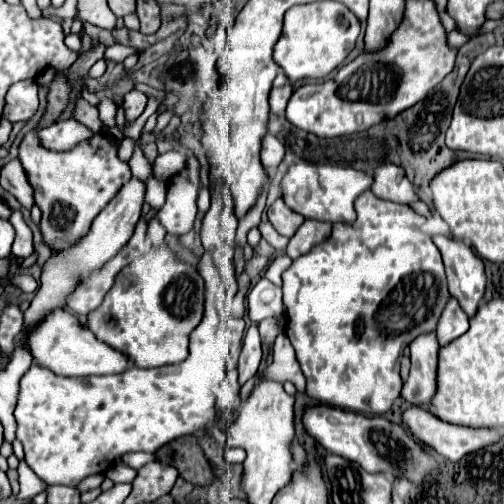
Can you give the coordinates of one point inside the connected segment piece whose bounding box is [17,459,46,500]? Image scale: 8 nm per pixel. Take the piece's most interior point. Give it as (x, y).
(30, 485)

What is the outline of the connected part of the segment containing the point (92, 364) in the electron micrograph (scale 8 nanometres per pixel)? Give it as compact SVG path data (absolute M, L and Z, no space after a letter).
M54 310L42 324L38 324L28 334L28 348L40 366L50 368L60 376L120 374L134 366L132 360L128 360L128 356L116 352L116 348L110 348L102 340L96 340L96 336L92 336L92 332L86 326L82 326L76 320L76 316L68 310Z

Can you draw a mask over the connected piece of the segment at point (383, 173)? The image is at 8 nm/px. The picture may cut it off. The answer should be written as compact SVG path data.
M382 164L374 172L374 186L372 192L382 198L396 204L412 204L420 198L416 196L410 180L406 178L404 170L394 164Z

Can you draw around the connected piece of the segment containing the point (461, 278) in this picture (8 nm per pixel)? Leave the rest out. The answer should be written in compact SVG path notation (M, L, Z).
M434 236L434 244L440 248L442 260L446 262L448 290L460 302L462 310L472 318L478 310L486 290L486 274L482 260L472 248L446 236Z

